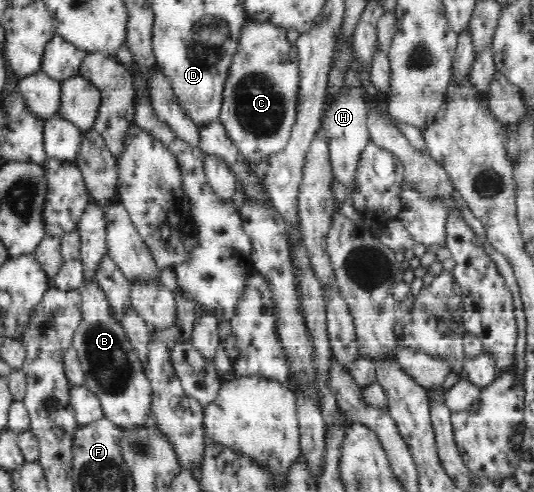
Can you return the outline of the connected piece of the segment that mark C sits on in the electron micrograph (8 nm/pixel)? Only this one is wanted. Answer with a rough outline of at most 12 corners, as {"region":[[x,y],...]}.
{"region":[[248,21],[219,122],[245,160],[292,135],[300,54],[287,30]]}

